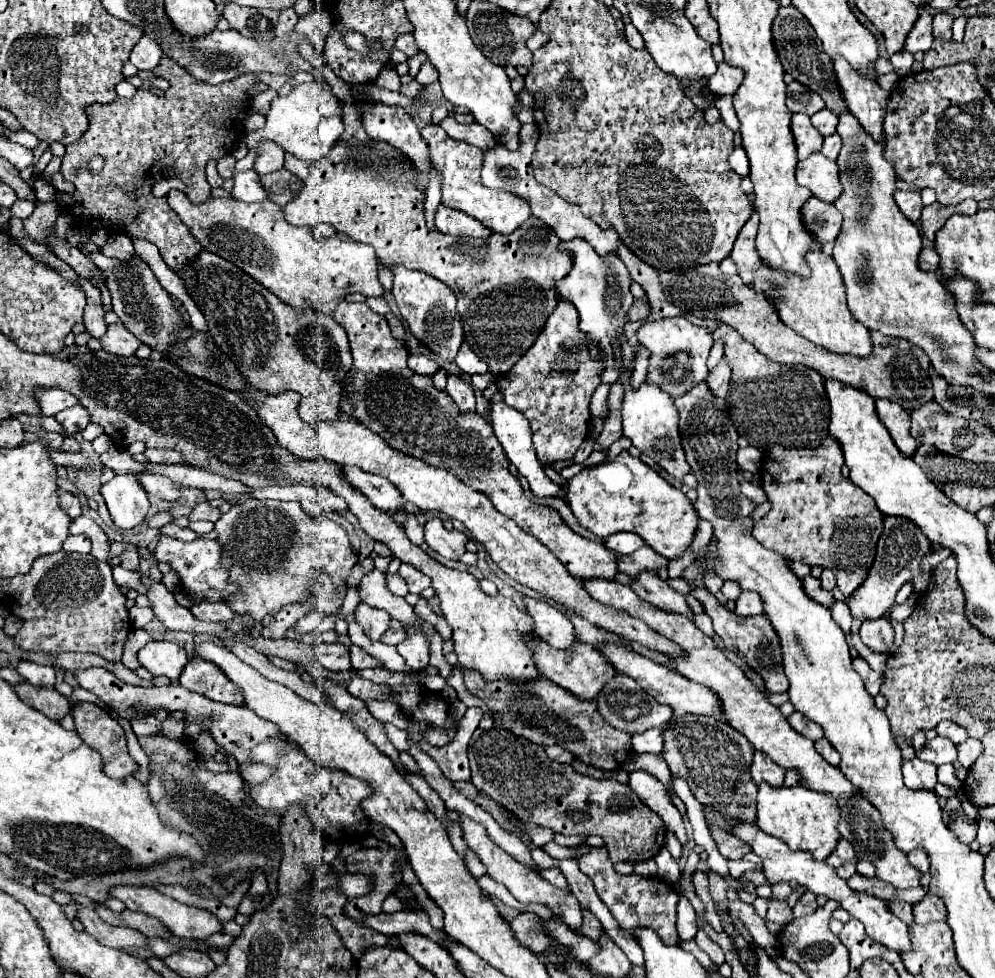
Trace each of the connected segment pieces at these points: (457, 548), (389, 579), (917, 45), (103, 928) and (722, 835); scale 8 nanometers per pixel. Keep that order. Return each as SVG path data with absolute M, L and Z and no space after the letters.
M436 516L426 522L424 542L426 542L432 550L436 550L438 554L442 554L442 556L446 556L446 558L458 560L458 558L466 552L466 548L464 548L466 540L468 540L466 534L446 530L444 524L442 524L442 520L436 518Z
M386 574L386 586L392 594L396 596L406 596L408 594L408 586L404 582L404 578L400 578L400 574Z
M922 12L922 14L918 16L918 20L916 20L916 24L914 24L914 28L912 28L912 32L908 34L904 48L906 48L910 54L926 52L926 50L930 50L932 40L934 40L934 36L932 36L932 14L930 14L930 12Z
M80 906L78 910L78 920L84 924L86 932L90 936L94 936L100 944L108 946L108 948L146 948L148 946L148 938L132 928L118 928L118 926L110 926L104 920L100 920L100 916L90 910Z
M710 826L710 834L712 834L712 838L724 858L740 860L744 854L748 854L752 850L746 842L740 842L732 832L720 830L718 826Z

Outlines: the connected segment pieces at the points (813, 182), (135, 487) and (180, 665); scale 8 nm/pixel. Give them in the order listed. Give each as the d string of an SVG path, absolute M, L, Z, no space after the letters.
M812 154L808 160L798 162L796 180L806 186L816 198L832 204L840 194L842 186L838 180L838 164L824 158L822 154Z
M116 474L100 492L114 524L122 530L136 528L148 514L148 496L134 474Z
M150 642L138 652L138 662L154 676L168 676L170 680L178 680L188 662L188 656L186 650L174 642Z

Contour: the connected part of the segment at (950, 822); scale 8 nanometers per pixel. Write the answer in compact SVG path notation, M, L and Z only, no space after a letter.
M950 798L950 800L946 802L946 806L942 808L942 816L944 816L946 826L958 836L958 840L960 840L962 844L974 842L978 824L976 824L976 822L970 822L970 820L966 818L966 814L962 812L962 806L960 806L960 800L958 800L958 798Z

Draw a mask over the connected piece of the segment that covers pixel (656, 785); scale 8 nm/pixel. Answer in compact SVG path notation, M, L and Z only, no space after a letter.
M646 770L632 772L630 774L630 786L638 794L638 798L644 800L648 804L648 808L654 810L666 822L666 828L672 830L682 844L686 844L688 836L686 836L686 826L684 826L682 814L670 802L668 794L666 794L666 786Z

